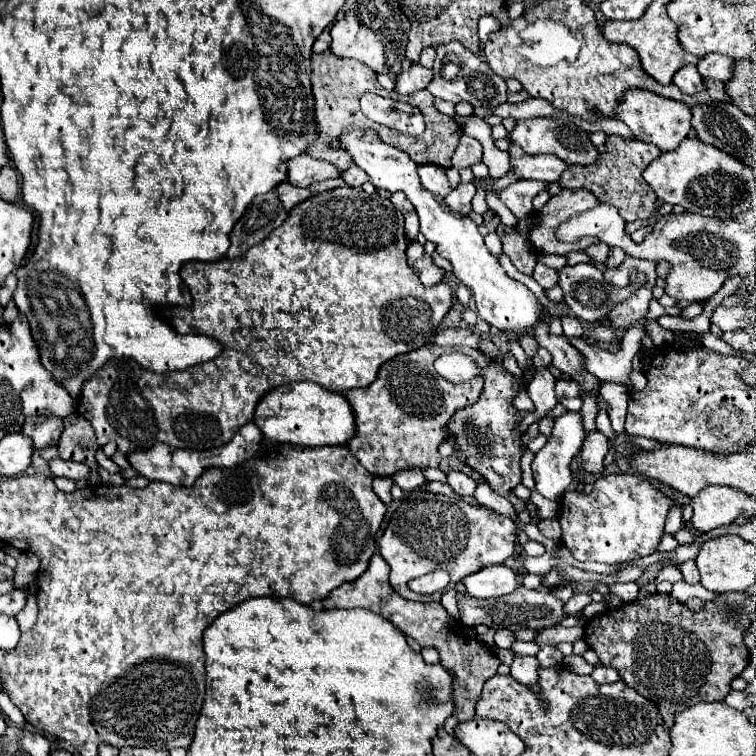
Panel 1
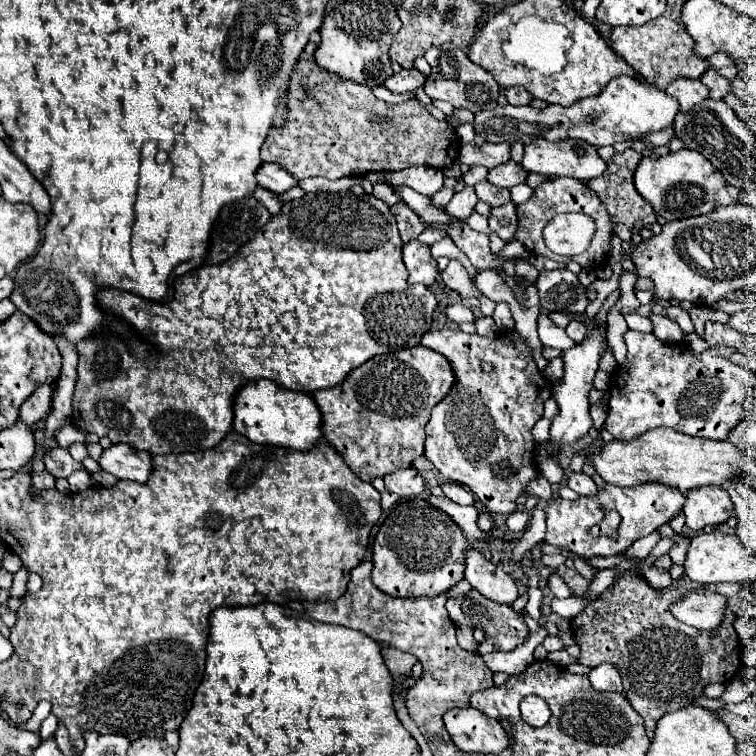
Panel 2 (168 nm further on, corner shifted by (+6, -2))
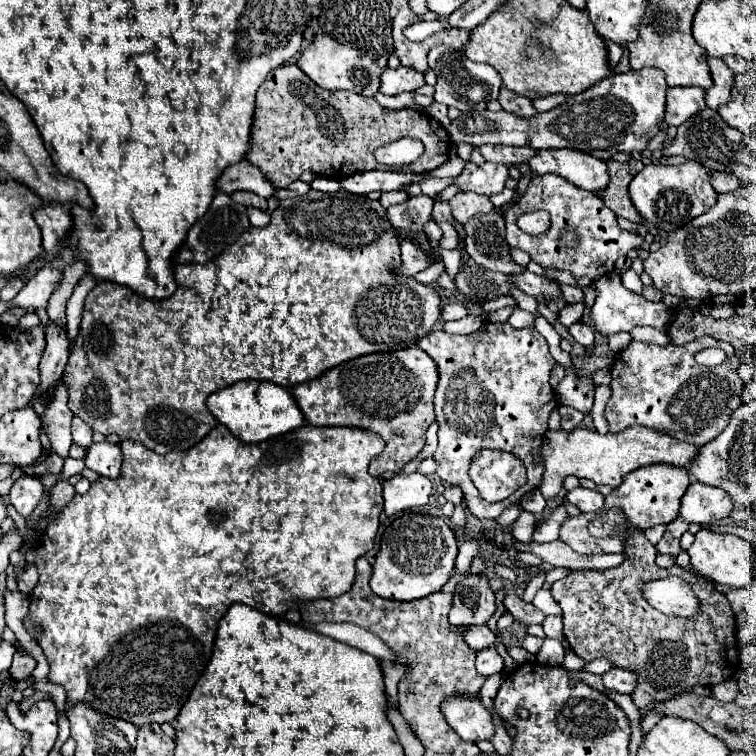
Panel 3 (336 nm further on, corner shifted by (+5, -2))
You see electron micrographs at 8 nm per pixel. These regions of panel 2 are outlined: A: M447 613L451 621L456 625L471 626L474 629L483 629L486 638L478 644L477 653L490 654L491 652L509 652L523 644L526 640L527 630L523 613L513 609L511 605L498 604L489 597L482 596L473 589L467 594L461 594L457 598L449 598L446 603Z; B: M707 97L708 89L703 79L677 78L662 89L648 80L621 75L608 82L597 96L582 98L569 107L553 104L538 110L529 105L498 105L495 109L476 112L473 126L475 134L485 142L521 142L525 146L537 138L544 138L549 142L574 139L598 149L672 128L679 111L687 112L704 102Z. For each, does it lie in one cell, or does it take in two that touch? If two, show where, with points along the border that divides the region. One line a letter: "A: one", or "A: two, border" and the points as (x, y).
A: one
B: two, border (663, 91), (666, 91), (676, 100), (680, 110)

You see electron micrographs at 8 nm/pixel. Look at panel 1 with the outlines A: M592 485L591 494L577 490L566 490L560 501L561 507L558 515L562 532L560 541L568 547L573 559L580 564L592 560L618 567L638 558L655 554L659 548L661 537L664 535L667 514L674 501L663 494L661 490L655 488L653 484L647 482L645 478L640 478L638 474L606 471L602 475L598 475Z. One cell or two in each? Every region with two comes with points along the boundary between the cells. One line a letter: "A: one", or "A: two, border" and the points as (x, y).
A: one

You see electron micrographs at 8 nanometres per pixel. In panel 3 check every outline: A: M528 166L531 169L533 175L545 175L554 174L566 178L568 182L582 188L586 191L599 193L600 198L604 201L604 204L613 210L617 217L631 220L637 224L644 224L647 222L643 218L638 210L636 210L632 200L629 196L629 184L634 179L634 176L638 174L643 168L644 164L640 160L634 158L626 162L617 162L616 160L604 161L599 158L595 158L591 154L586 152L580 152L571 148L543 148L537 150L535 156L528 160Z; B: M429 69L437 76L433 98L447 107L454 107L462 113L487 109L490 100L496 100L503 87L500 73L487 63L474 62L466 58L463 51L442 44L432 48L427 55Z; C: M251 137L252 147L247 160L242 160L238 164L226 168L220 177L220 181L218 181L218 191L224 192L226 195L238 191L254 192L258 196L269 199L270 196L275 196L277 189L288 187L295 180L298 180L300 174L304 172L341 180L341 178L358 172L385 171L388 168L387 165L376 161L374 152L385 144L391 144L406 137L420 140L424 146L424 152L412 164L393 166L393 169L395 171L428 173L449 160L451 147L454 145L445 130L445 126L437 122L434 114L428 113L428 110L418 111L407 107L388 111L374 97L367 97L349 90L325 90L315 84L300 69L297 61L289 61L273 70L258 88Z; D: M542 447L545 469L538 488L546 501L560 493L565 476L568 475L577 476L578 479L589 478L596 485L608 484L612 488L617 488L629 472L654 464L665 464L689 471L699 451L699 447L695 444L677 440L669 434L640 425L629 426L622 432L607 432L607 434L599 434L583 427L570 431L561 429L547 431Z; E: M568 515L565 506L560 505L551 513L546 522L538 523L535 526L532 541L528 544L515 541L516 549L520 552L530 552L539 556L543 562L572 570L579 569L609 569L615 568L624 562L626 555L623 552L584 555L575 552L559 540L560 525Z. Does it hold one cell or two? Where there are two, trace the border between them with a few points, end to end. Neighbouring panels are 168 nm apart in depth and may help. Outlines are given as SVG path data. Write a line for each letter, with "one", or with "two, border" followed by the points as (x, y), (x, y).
A: two, border (607, 161), (608, 182), (598, 192)
B: one
C: two, border (247, 161), (251, 161), (271, 181), (276, 189)
D: one
E: two, border (558, 539), (556, 538), (545, 543), (532, 541)

